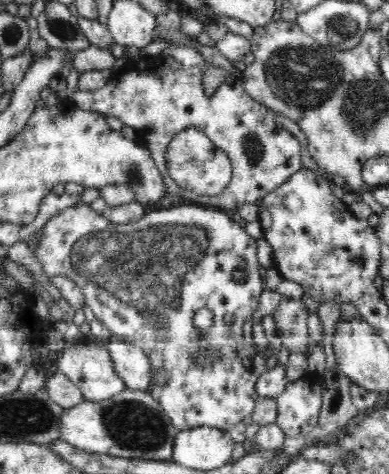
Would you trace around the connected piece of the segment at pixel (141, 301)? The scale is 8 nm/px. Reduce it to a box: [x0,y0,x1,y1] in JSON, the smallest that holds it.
[26,203,267,431]

